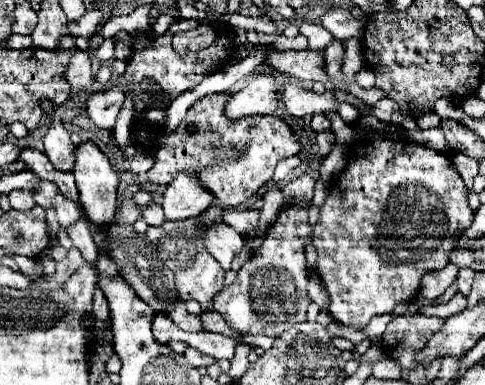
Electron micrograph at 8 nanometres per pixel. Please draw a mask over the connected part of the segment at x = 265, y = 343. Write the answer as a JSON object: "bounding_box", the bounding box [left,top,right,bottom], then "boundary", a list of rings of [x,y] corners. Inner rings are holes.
{"bounding_box":[241,335,275,351],"boundary":[[[244,335],[241,342],[245,342],[248,345],[258,345],[265,351],[270,349],[275,342],[275,338],[268,337],[265,335]]]}

